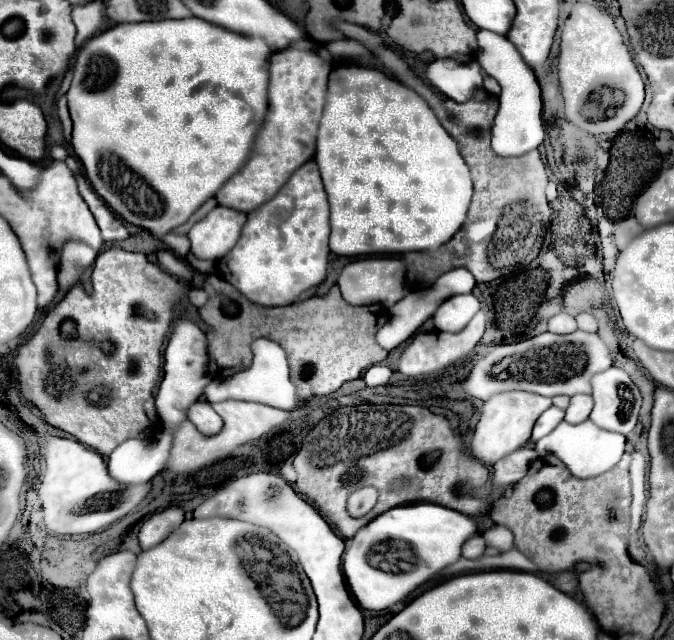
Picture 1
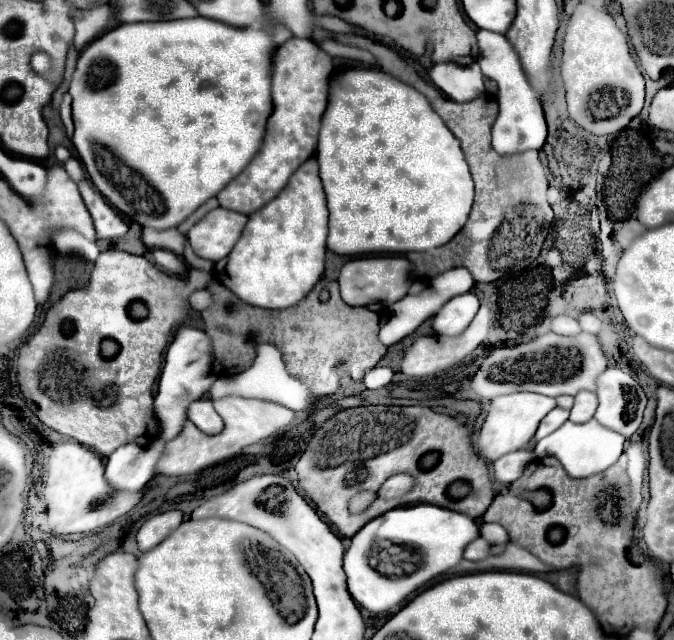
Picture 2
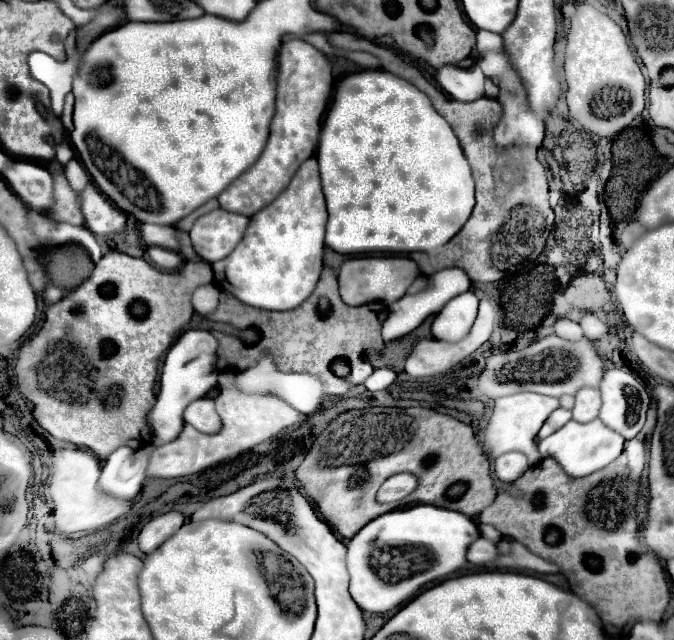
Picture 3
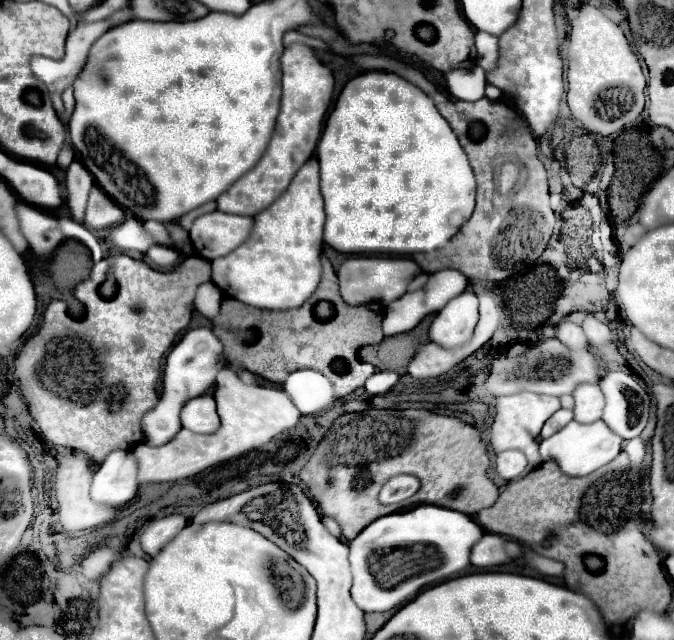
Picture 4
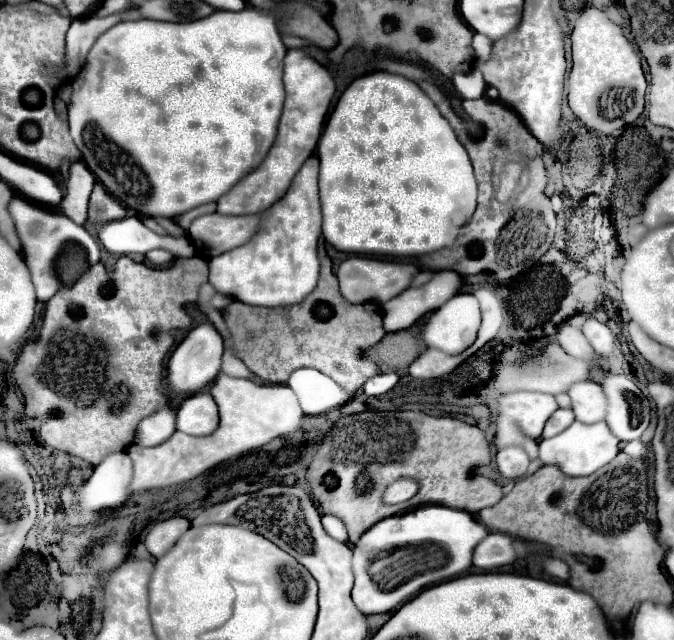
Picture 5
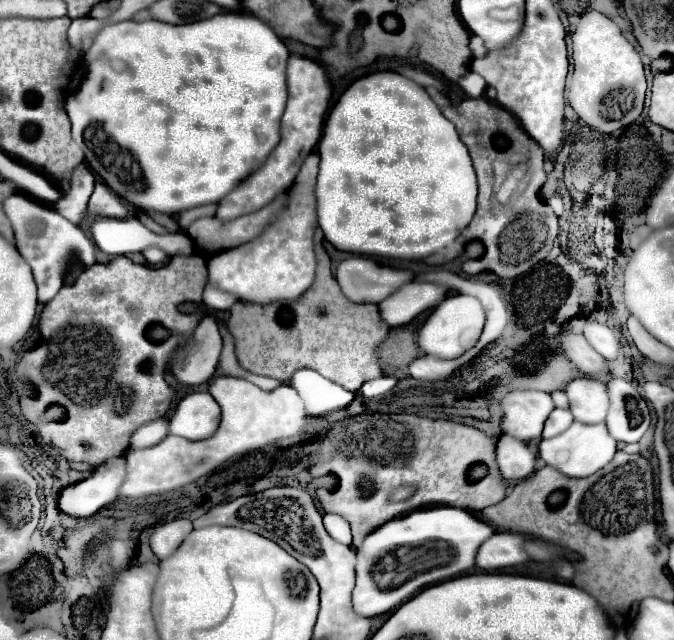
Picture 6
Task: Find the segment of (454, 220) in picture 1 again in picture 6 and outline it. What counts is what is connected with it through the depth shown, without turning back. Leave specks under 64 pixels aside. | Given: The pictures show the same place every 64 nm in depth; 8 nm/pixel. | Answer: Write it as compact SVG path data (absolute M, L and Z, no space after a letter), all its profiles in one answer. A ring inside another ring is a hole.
M374 72L358 78L330 110L318 154L318 224L326 240L338 250L388 260L422 262L434 252L450 246L476 212L478 184L468 148L458 138L454 124L440 114L426 90L402 74Z

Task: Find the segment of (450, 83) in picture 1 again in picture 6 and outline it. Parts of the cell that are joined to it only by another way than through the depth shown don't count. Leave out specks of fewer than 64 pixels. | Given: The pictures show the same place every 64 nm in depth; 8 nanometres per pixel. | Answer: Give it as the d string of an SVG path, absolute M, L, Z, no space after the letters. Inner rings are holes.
M468 72L458 84L470 98L480 98L484 94L484 88L486 88L486 80L474 72Z

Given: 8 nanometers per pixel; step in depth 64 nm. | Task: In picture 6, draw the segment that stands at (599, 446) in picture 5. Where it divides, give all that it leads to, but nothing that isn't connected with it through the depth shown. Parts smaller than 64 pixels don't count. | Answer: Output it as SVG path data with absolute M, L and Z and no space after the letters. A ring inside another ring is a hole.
M574 422L566 432L558 434L556 438L542 440L538 456L546 464L558 468L566 476L586 478L586 476L592 476L594 472L598 472L600 468L604 468L612 460L614 452L616 452L616 440L608 434L604 424L588 426L588 424L582 424L582 422Z

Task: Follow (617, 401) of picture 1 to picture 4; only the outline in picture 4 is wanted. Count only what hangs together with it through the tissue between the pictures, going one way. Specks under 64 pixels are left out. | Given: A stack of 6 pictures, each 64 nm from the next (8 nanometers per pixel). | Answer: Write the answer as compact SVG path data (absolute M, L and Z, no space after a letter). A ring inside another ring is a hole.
M608 372L600 380L600 388L606 398L602 420L620 438L636 438L648 422L650 398L646 390L624 372Z

